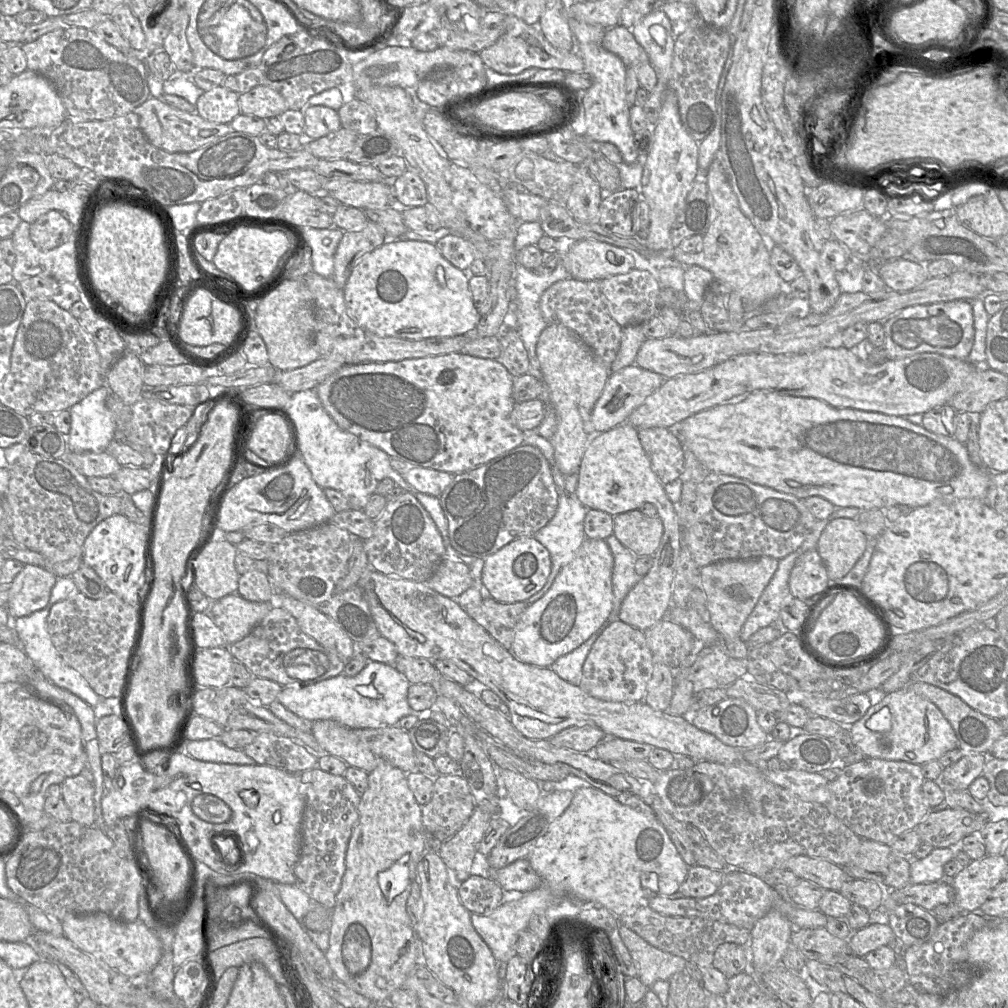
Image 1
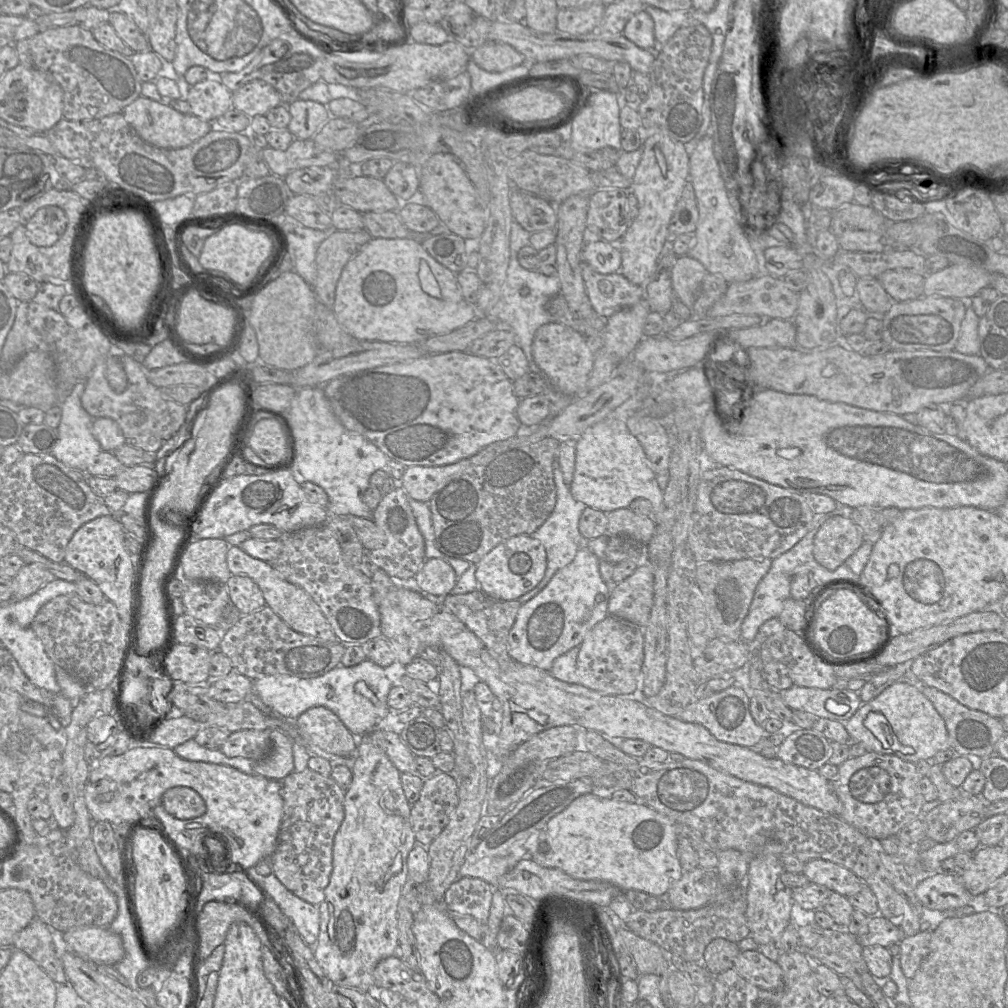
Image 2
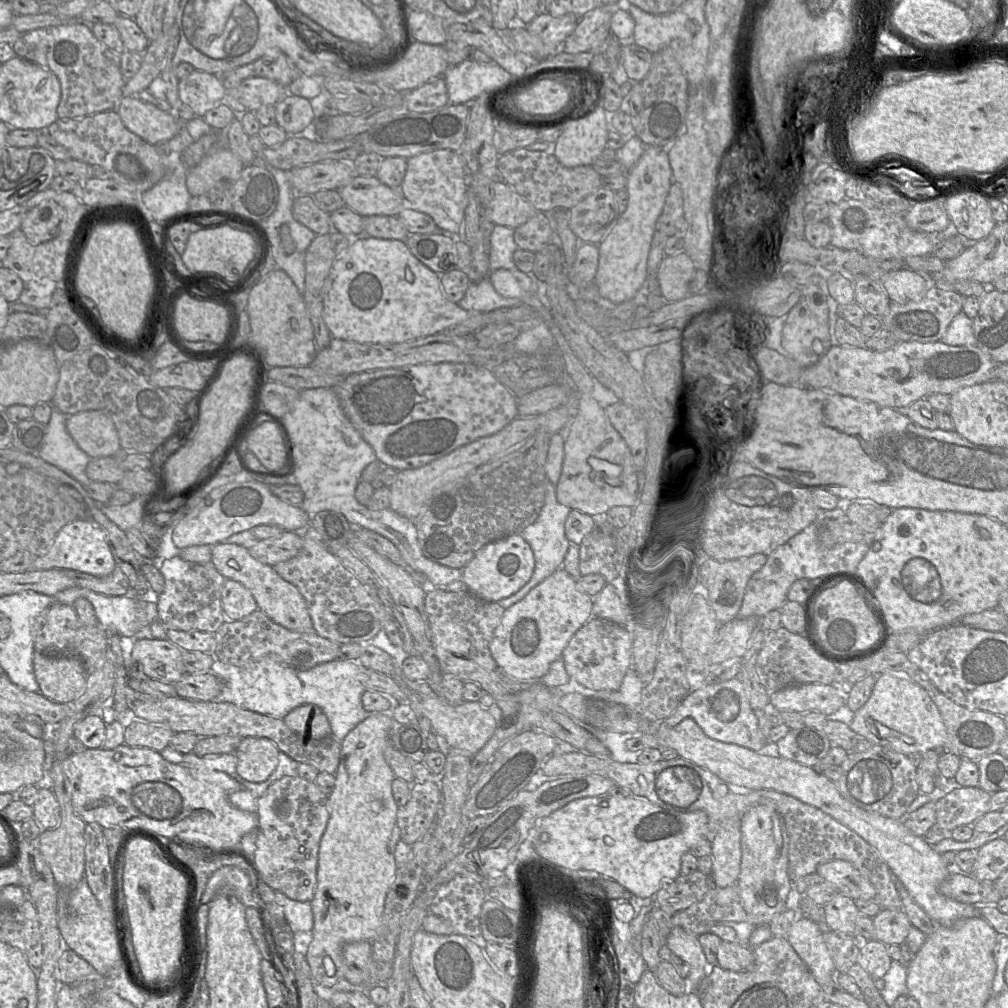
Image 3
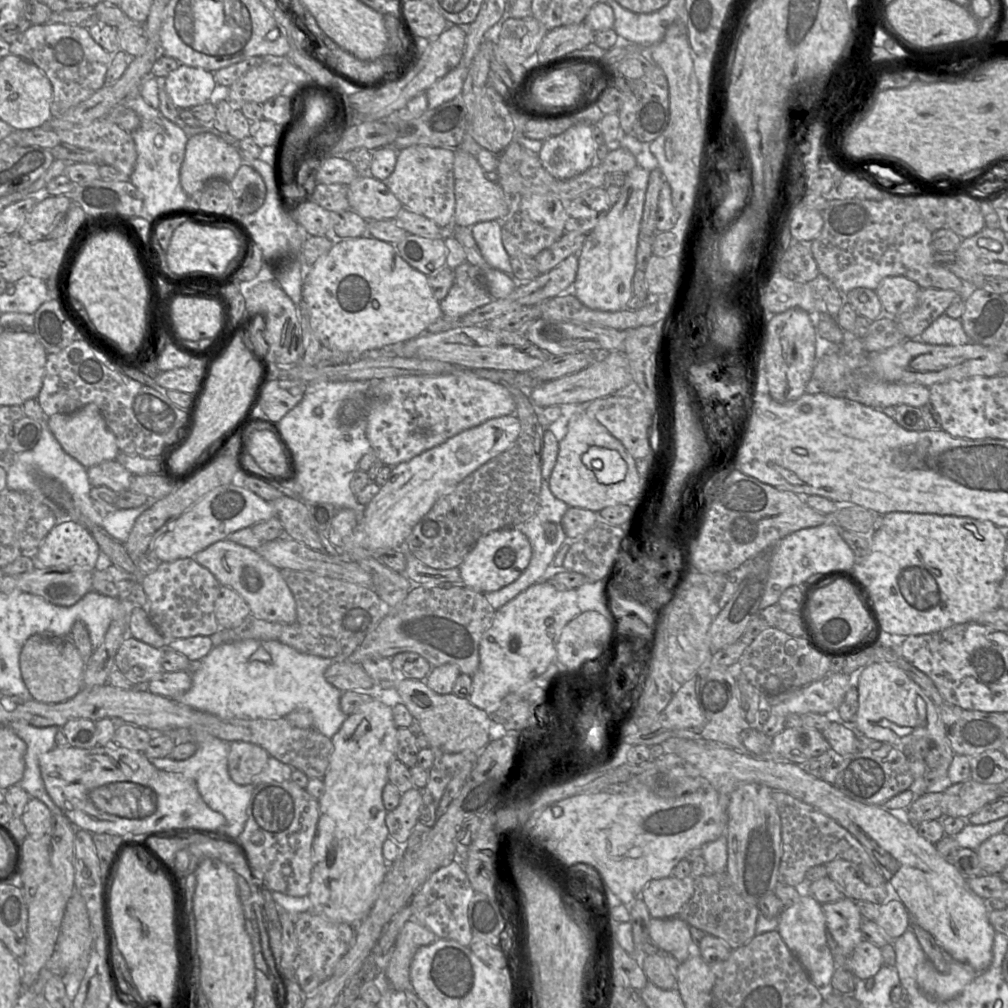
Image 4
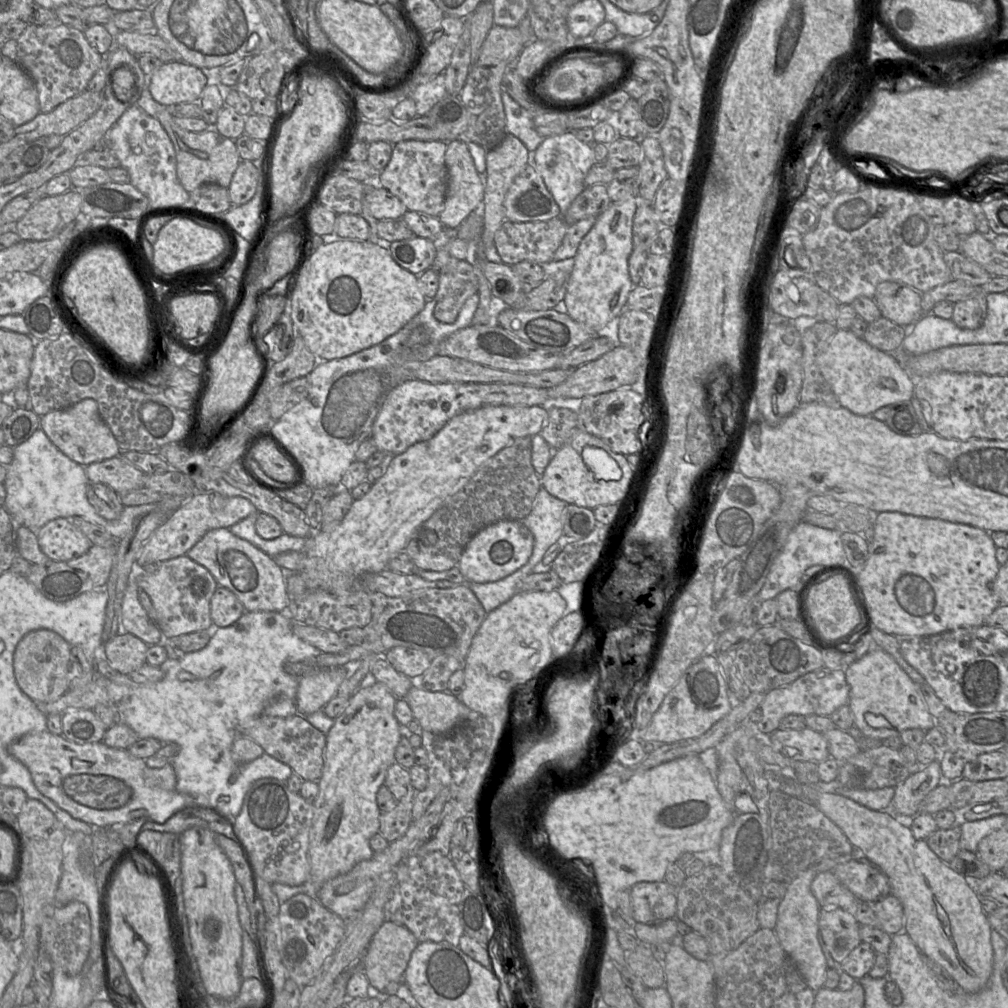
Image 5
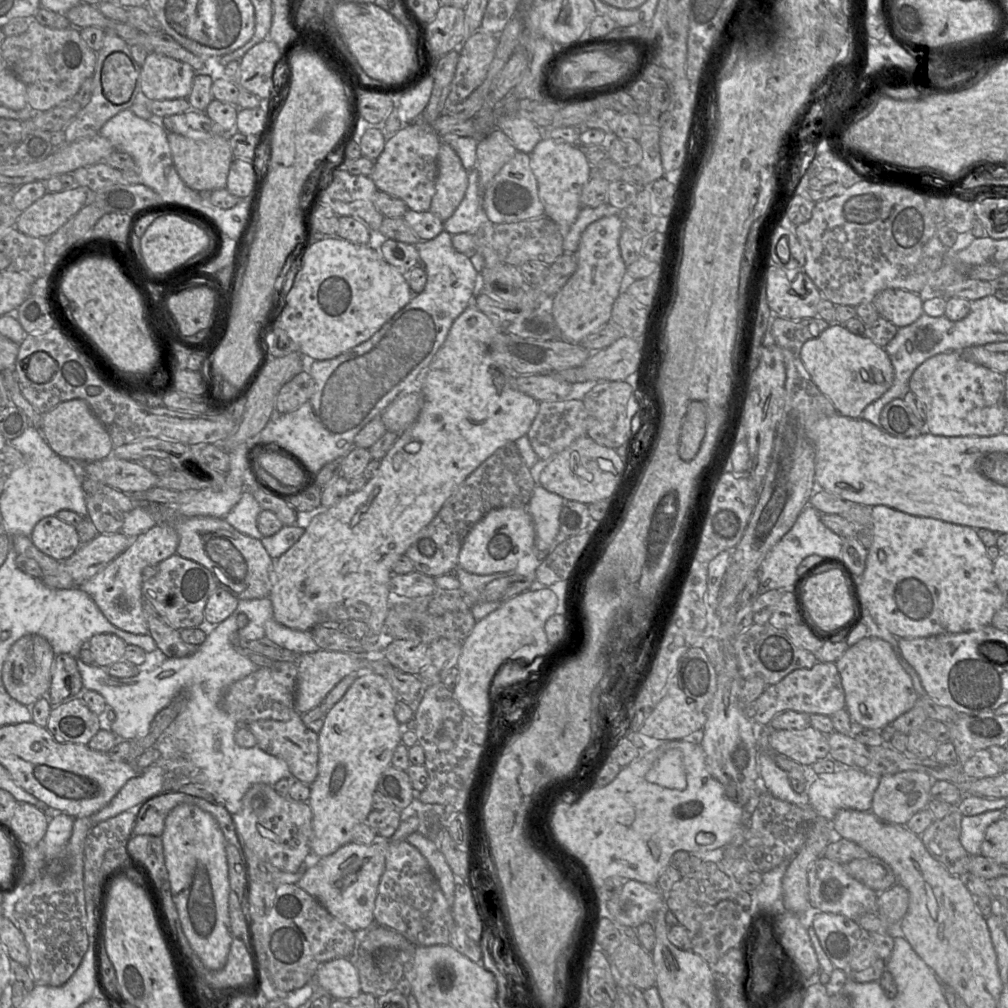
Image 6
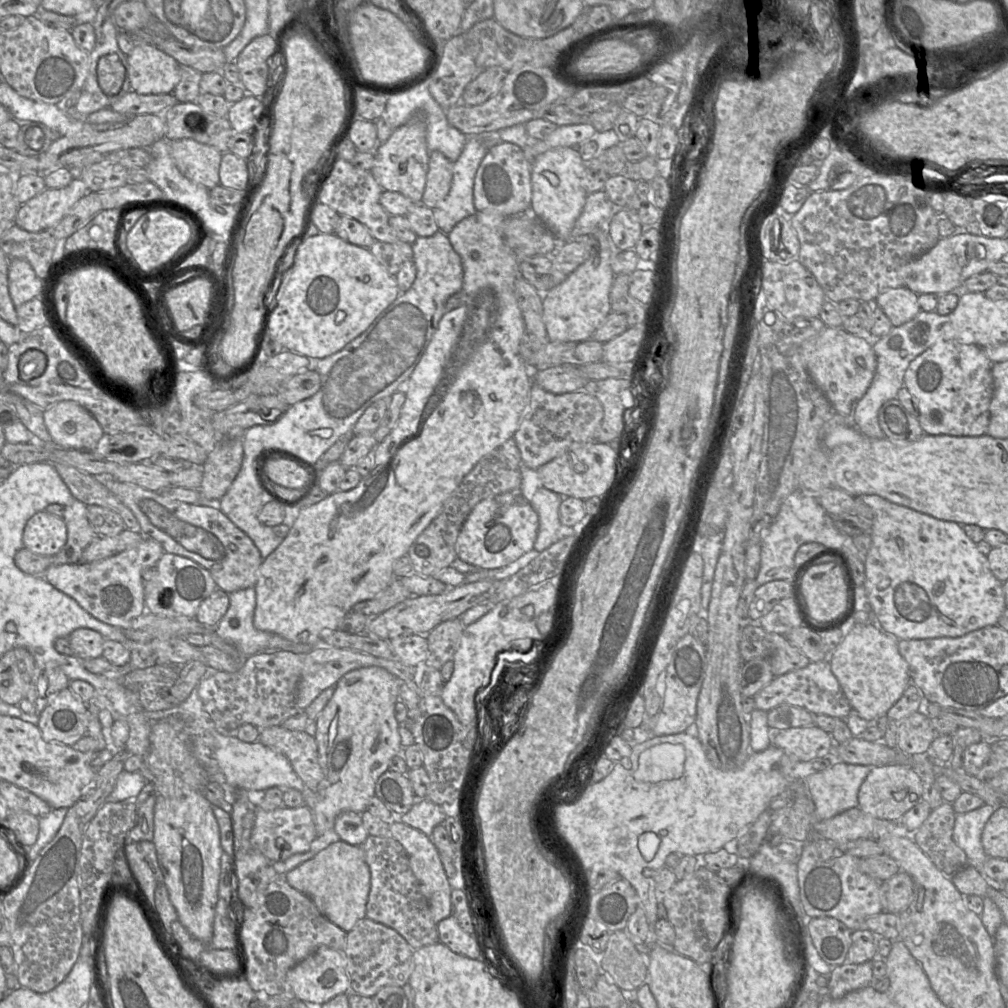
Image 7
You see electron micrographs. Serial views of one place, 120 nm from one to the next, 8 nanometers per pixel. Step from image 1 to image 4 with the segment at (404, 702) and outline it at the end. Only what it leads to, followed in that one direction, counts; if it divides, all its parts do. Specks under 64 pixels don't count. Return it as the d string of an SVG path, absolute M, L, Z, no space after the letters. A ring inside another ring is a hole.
M246 639L215 645L194 665L190 689L171 699L221 719L278 719L295 711L308 711L313 716L313 728L331 739L348 716L340 708L343 692L325 678L326 669L335 662L332 658L301 653L276 640Z

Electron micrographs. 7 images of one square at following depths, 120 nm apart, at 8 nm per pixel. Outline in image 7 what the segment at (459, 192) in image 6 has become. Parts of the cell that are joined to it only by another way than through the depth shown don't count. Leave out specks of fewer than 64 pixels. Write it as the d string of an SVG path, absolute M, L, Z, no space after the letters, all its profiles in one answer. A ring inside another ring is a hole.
M430 151L426 185L421 203L434 208L448 195L452 178L453 162L439 151Z

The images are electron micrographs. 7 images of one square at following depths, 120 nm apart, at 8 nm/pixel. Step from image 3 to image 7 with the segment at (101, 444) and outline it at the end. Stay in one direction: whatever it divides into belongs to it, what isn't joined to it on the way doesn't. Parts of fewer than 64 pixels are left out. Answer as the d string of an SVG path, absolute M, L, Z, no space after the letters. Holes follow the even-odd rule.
M61 401L43 411L54 445L63 449L93 451L104 432L98 421L74 401Z

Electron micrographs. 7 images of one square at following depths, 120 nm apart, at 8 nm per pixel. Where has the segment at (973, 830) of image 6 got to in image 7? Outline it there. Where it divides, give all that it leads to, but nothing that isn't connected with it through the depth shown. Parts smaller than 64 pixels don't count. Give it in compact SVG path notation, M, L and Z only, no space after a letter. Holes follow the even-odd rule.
M983 806L966 813L956 814L953 828L954 842L965 852L967 865L982 873L982 866L988 859L982 845L982 833L996 807Z

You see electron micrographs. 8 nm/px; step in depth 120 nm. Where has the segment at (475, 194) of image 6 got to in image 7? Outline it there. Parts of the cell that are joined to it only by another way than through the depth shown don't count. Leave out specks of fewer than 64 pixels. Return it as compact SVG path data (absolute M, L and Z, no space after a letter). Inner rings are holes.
M469 137L461 155L453 163L450 191L432 208L441 232L449 234L457 223L476 212L473 197L474 180L487 150L480 139Z

